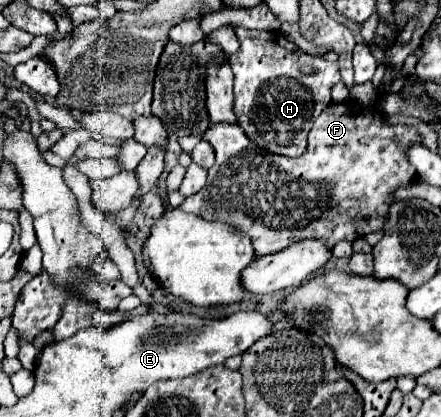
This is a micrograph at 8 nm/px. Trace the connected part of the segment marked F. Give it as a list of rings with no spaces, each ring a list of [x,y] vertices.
[[[351,102],[329,104],[321,112],[321,116],[311,128],[307,152],[299,158],[281,158],[277,154],[265,152],[263,148],[253,144],[235,124],[213,124],[205,132],[203,140],[213,146],[217,160],[209,168],[205,188],[195,196],[185,198],[179,208],[183,212],[197,214],[205,220],[217,220],[239,228],[251,238],[255,256],[279,252],[291,242],[299,242],[305,238],[319,238],[329,248],[333,248],[341,240],[355,242],[357,238],[369,232],[381,230],[389,206],[395,202],[395,190],[401,186],[409,186],[413,180],[417,180],[417,172],[407,160],[407,150],[413,144],[423,142],[417,130],[401,122],[389,122],[385,114],[377,108],[353,112]]]

